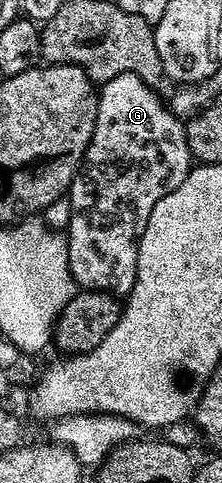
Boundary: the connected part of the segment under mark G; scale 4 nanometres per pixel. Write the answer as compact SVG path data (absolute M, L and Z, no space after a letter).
M119 74L99 87L94 136L67 193L72 209L66 229L68 263L72 279L80 290L100 290L104 294L117 296L127 296L131 292L136 283L138 248L146 220L150 220L154 204L158 204L166 192L174 192L174 188L186 180L194 165L185 123L172 113L165 99L163 102L156 93L137 74Z

